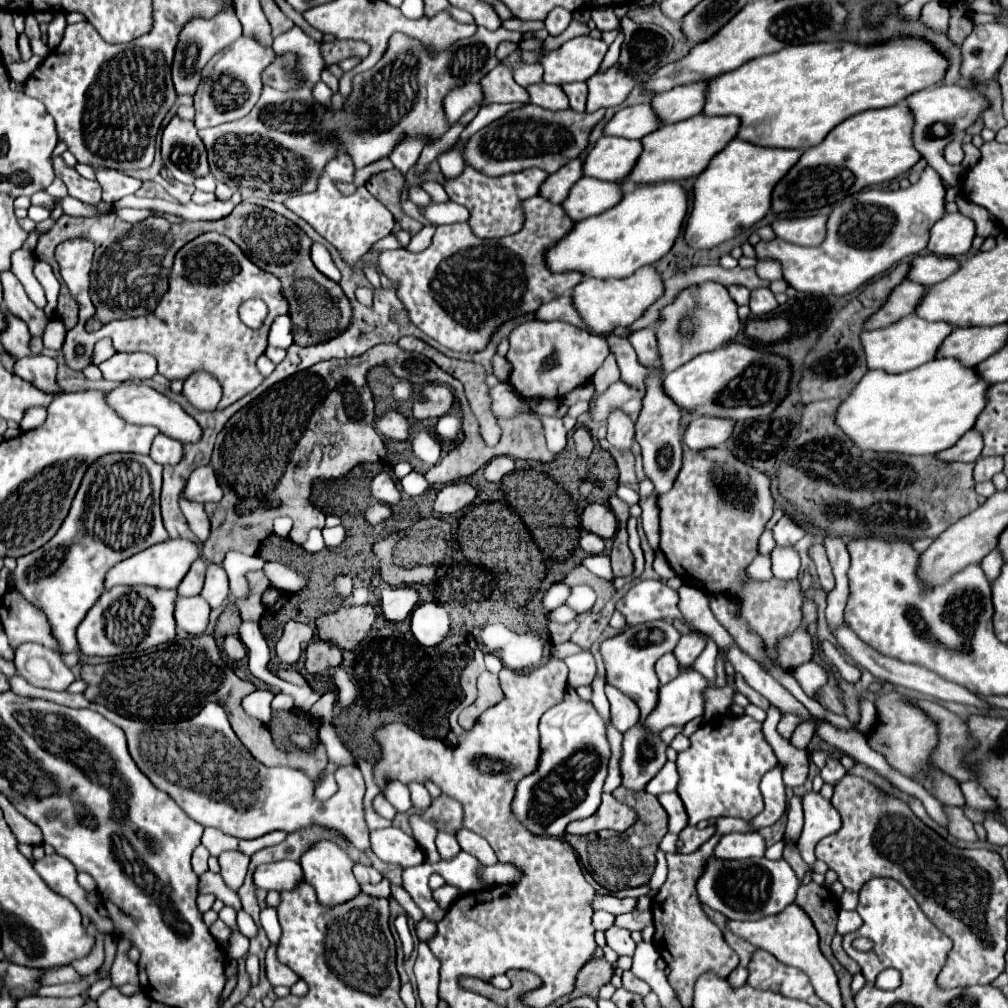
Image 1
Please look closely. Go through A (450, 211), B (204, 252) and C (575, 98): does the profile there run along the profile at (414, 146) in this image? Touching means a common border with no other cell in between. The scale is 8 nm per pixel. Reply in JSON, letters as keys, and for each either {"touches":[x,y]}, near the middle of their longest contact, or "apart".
{"A":"apart","B":"apart","C":"apart"}

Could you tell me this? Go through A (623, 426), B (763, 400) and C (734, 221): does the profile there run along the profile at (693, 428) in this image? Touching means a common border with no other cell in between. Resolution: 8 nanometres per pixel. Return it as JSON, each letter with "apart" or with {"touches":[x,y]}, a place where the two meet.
{"A":"apart","B":{"touches":[715,416]},"C":"apart"}

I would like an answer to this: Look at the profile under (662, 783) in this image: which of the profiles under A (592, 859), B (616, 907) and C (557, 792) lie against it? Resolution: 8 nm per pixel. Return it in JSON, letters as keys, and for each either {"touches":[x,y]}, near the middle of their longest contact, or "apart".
{"A":{"touches":[650,793]},"B":"apart","C":"apart"}

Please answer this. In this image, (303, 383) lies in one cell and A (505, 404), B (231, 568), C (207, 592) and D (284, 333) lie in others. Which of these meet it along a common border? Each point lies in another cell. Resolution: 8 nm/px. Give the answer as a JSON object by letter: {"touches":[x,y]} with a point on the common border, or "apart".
{"A":{"touches":[516,415]},"B":{"touches":[222,558]},"C":{"touches":[214,563]},"D":"apart"}

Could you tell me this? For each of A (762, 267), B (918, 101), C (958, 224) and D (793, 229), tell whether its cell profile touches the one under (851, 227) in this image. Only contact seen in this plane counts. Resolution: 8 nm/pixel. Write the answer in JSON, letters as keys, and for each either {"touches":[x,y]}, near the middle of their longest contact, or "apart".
{"A":{"touches":[776,261]},"B":{"touches":[935,170]},"C":{"touches":[931,228]},"D":{"touches":[807,245]}}

